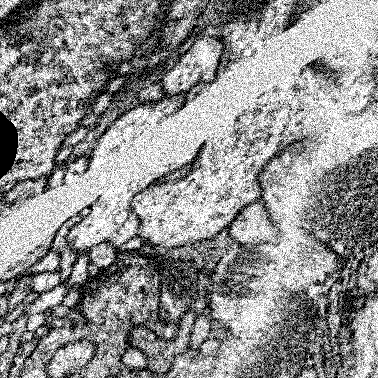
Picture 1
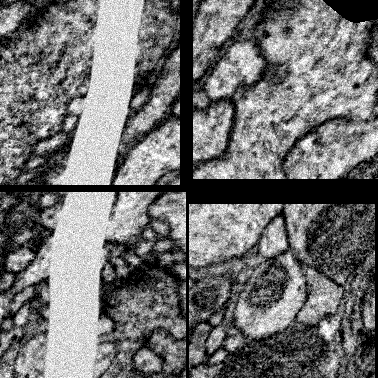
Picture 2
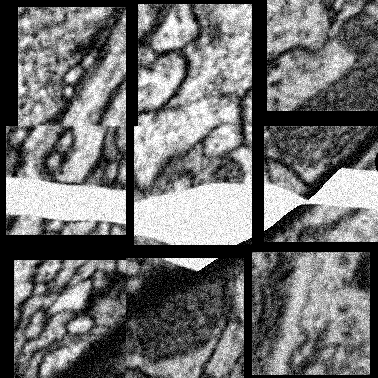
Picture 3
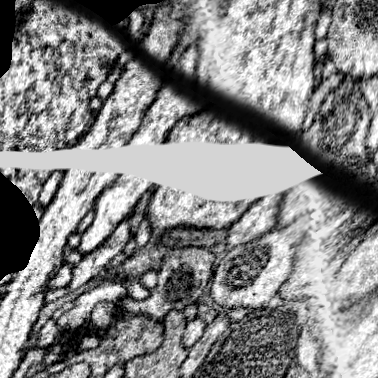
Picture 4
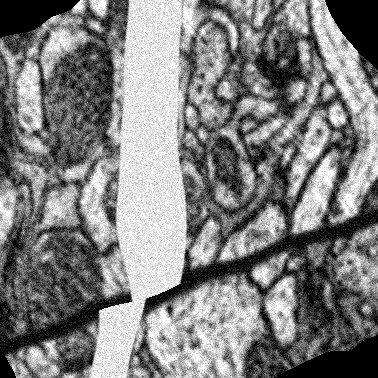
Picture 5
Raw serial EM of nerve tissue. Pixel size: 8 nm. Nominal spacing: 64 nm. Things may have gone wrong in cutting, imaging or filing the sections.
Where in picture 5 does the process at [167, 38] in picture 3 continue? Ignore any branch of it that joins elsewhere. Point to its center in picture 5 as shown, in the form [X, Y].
[278, 303]

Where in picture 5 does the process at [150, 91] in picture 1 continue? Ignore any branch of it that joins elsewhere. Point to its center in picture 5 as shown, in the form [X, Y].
[295, 262]

